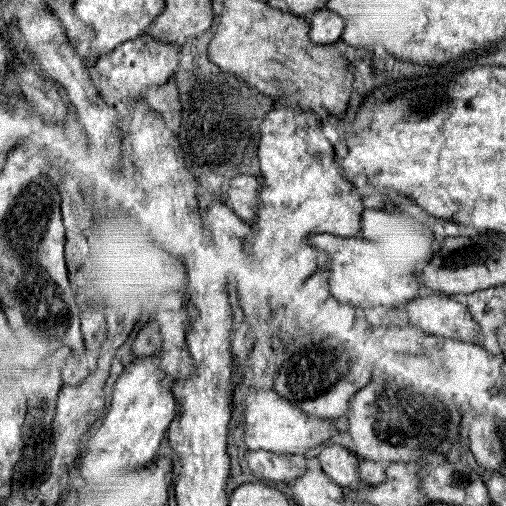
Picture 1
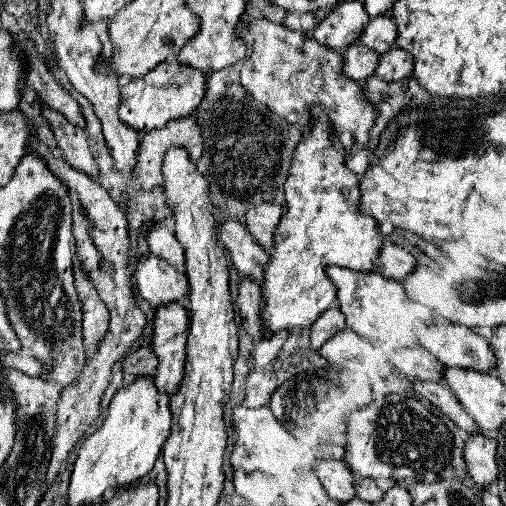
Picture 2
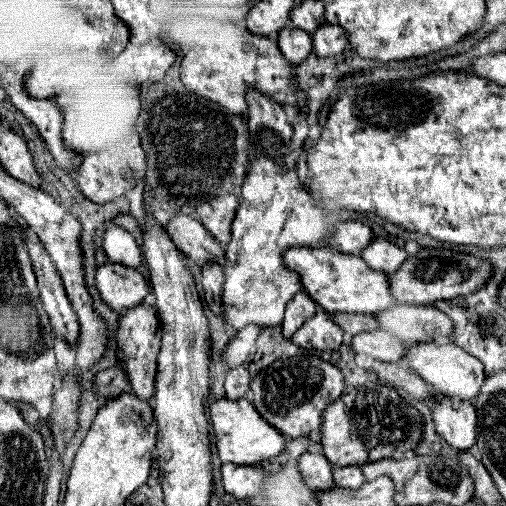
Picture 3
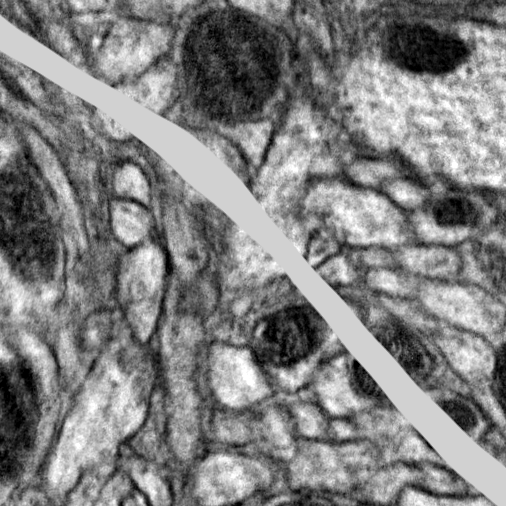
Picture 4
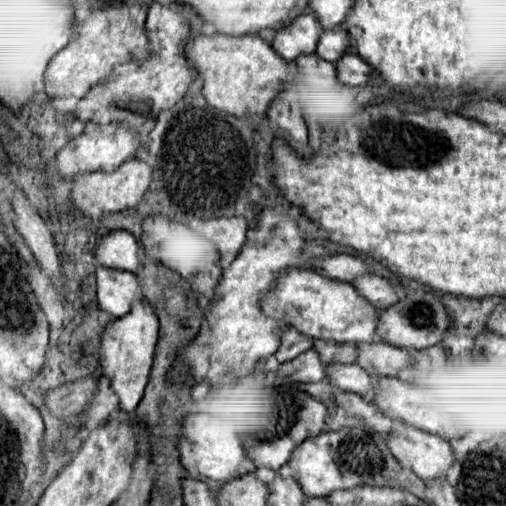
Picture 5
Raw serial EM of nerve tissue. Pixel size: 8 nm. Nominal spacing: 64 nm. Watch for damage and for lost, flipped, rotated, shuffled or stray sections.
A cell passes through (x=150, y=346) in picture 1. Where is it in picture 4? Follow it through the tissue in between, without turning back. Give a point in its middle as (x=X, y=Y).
(x=99, y=331)

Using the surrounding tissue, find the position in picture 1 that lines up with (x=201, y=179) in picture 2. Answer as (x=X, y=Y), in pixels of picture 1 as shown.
(x=174, y=156)

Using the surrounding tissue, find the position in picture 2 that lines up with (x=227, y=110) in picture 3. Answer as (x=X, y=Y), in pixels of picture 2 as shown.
(x=281, y=117)

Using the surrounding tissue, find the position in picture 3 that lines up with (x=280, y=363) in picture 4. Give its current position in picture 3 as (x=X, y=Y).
(x=276, y=413)

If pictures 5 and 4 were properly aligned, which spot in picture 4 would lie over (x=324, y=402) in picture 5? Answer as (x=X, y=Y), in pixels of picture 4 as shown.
(x=355, y=304)

